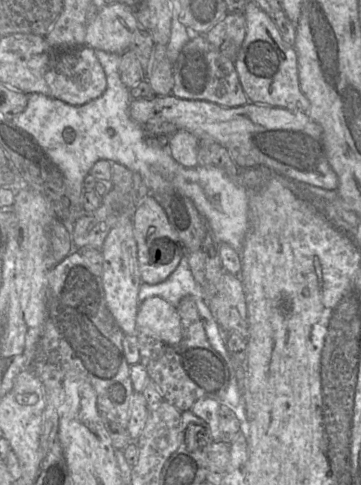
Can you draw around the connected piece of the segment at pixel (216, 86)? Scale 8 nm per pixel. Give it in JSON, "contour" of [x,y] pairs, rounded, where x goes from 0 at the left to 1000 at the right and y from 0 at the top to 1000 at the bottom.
{"contour":[[[565,70],[537,72],[504,99],[485,128],[476,130],[482,177],[476,196],[501,204],[565,206],[620,221],[659,221],[690,210],[648,126],[607,109]]]}

